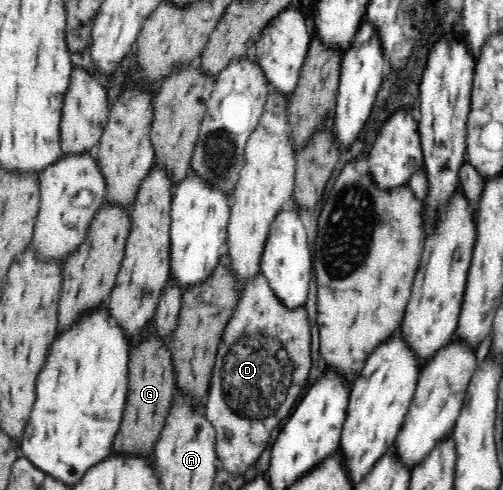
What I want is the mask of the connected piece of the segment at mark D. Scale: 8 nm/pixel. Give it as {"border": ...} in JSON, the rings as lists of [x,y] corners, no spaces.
{"border":[[[262,272],[245,284],[218,342],[209,392],[202,408],[215,428],[215,449],[223,470],[244,474],[270,440],[282,432],[282,424],[290,420],[310,374],[310,335],[304,304],[294,308],[286,306],[276,297]]]}

